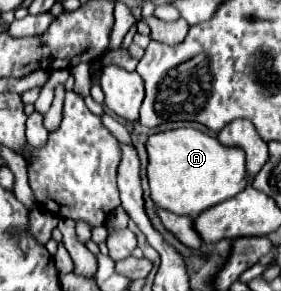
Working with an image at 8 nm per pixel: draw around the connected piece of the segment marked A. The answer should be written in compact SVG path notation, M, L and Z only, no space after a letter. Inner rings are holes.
M191 127L151 135L147 139L147 153L151 199L175 215L197 217L205 209L235 197L249 185L243 149L221 145L217 137Z

